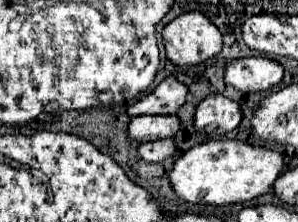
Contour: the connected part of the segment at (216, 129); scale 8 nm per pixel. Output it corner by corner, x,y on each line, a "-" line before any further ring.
208,95
202,99
194,113
194,127
200,135
222,137
236,129
242,121
242,113
236,101
224,95

